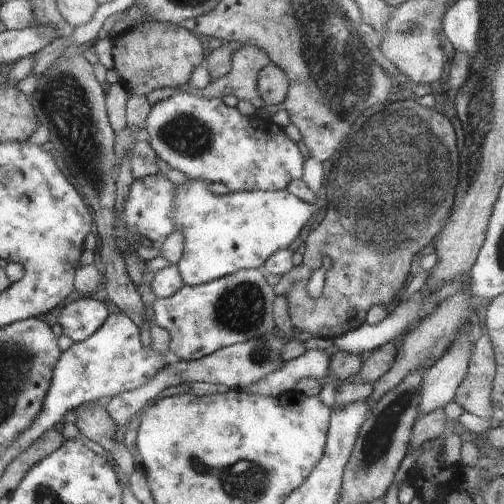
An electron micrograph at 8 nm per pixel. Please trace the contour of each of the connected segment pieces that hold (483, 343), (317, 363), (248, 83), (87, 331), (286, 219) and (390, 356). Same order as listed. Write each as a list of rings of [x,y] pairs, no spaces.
[[[484,333],[476,340],[475,346],[472,348],[471,355],[468,358],[467,368],[466,376],[460,383],[456,396],[454,396],[454,402],[459,404],[466,413],[471,412],[476,414],[476,416],[480,416],[480,418],[490,418],[493,406],[491,397],[492,381],[496,374],[496,364],[493,344],[487,333]]]
[[[322,350],[305,351],[298,358],[271,372],[266,379],[259,380],[243,391],[254,396],[275,397],[294,391],[298,380],[302,378],[314,378],[325,383],[329,380],[330,353],[331,351]]]
[[[242,44],[242,46],[232,54],[232,72],[220,80],[213,80],[204,88],[189,88],[190,93],[197,94],[198,96],[207,97],[210,99],[221,99],[226,96],[236,96],[238,100],[248,100],[256,108],[263,107],[264,104],[260,100],[259,93],[259,75],[267,64],[272,64],[271,56],[260,47],[252,46],[252,44]]]
[[[82,297],[65,306],[58,322],[63,327],[64,334],[70,336],[75,343],[79,343],[88,340],[104,328],[112,314],[104,302]]]
[[[187,179],[176,190],[176,224],[185,237],[185,255],[178,266],[188,286],[210,284],[246,269],[261,270],[271,255],[294,242],[312,216],[307,201],[287,189],[218,196],[206,180]]]
[[[390,342],[373,351],[362,363],[355,380],[372,384],[382,378],[392,368],[399,351],[398,347],[398,343]]]

